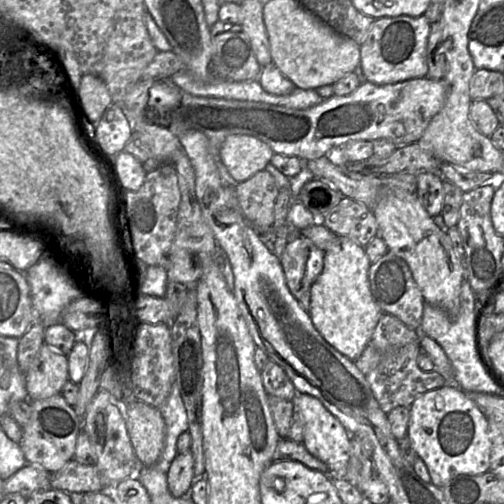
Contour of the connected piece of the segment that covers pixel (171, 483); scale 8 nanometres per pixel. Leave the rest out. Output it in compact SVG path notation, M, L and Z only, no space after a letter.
M190 451L178 453L167 472L167 485L174 498L189 494L195 480L194 458Z

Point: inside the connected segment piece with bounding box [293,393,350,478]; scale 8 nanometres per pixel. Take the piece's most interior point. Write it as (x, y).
(325, 438)

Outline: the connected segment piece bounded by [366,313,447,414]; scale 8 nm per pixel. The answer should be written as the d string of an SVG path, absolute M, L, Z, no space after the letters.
M387 313L382 314L374 329L370 344L381 352L382 358L377 367L366 375L366 380L386 414L398 406L410 407L420 395L447 384L440 373L434 370L424 372L419 368L417 357L422 351L419 339L418 330L409 328L400 319Z

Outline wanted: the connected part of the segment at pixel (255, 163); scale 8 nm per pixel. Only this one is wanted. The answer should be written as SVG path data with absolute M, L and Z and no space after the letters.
M231 135L222 143L217 158L232 178L241 183L265 170L273 155L273 150L255 137Z

